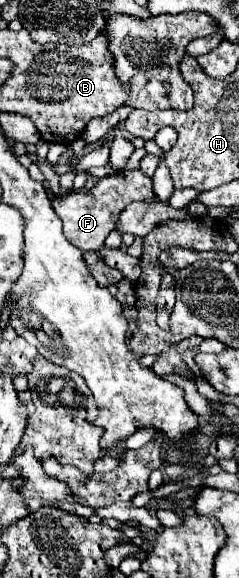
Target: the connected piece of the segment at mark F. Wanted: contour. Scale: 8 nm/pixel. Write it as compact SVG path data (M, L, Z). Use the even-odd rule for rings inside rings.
M118 170L112 176L100 178L96 186L88 192L72 192L66 196L56 196L52 200L52 206L56 214L64 222L64 236L82 252L86 250L98 250L104 246L106 236L114 230L114 222L118 220L118 214L130 204L130 202L148 202L154 198L150 178L142 174L140 170Z

